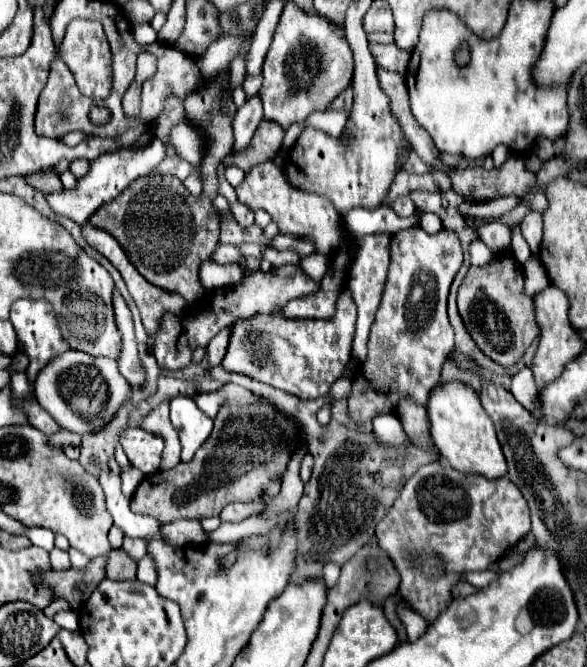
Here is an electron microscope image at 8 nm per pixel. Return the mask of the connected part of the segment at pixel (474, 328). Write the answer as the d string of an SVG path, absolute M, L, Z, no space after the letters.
M499 256L491 266L471 266L459 288L457 306L479 350L505 368L513 366L539 336L533 316L533 298L523 294L523 274L515 258Z

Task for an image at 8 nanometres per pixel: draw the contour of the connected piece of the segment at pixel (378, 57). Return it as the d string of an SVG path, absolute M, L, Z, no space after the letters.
M393 42L391 44L371 44L369 50L379 68L385 68L385 70L391 70L397 74L405 74L407 62L411 56L409 52L401 52Z

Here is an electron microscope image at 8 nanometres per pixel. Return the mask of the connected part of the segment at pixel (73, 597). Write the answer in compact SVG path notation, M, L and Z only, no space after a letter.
M97 556L83 570L53 570L49 572L49 576L45 576L45 580L49 580L53 588L57 588L57 598L65 598L73 608L79 608L81 604L85 604L85 600L89 600L91 592L105 578L105 564L107 556Z

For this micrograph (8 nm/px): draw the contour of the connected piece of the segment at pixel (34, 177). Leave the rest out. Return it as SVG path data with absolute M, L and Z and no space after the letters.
M31 174L31 176L27 176L27 182L33 188L41 190L43 194L53 194L53 192L61 192L63 190L63 184L55 174Z

